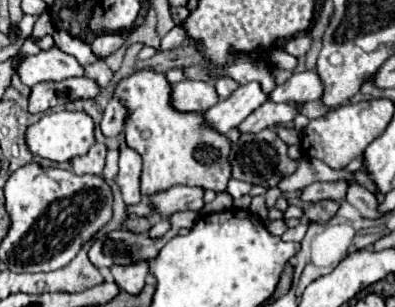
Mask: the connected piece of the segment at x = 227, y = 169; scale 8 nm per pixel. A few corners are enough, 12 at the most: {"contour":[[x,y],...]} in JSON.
{"contour":[[153,69],[117,83],[143,195],[225,191],[231,141]]}

